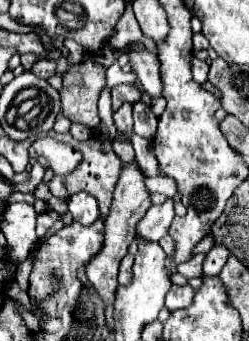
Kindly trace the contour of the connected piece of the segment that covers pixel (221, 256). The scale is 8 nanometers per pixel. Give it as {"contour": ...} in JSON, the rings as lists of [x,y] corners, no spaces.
{"contour":[[[214,246],[208,254],[206,254],[206,260],[204,260],[204,272],[206,274],[220,274],[222,266],[226,264],[230,252],[224,248],[224,246]]]}

